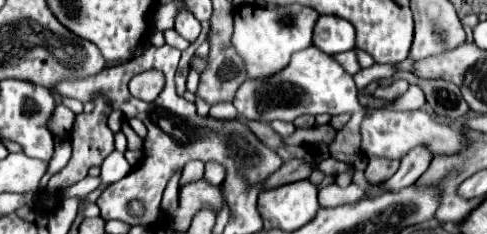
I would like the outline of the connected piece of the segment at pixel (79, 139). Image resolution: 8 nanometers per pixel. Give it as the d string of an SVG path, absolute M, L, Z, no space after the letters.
M97 98L93 104L95 104L95 110L93 110L91 114L77 114L75 124L73 124L73 130L71 130L73 156L71 156L69 164L67 164L61 172L53 174L53 176L49 178L47 186L39 192L39 196L37 196L37 204L39 204L39 206L33 206L33 212L35 212L35 214L49 214L49 210L55 210L55 208L59 206L59 202L61 202L61 196L59 196L59 194L61 194L65 188L73 186L75 182L83 180L83 178L87 176L87 170L89 170L91 166L101 166L103 160L115 150L115 148L113 148L113 132L111 132L109 126L107 126L107 116L109 116L111 108L107 106L107 102L105 102L103 98Z

